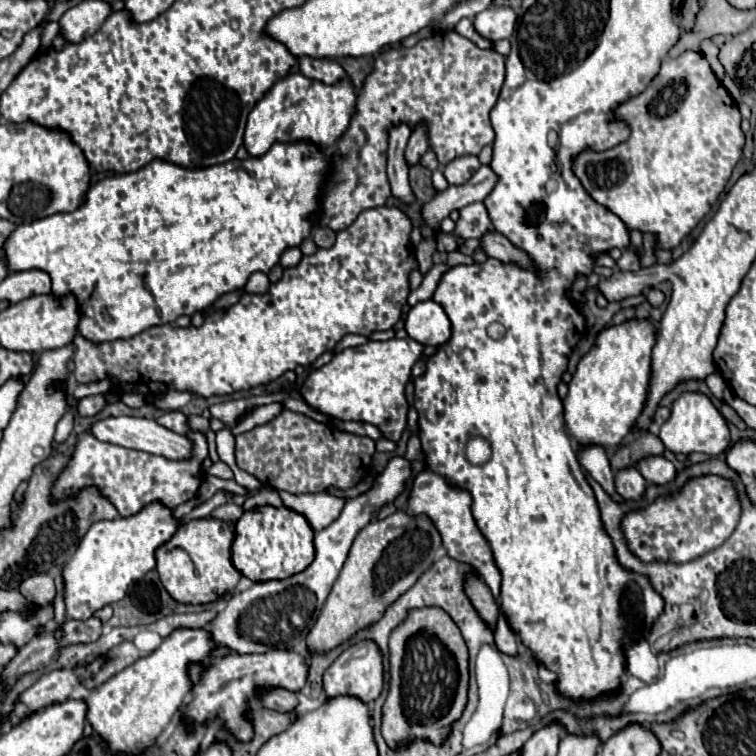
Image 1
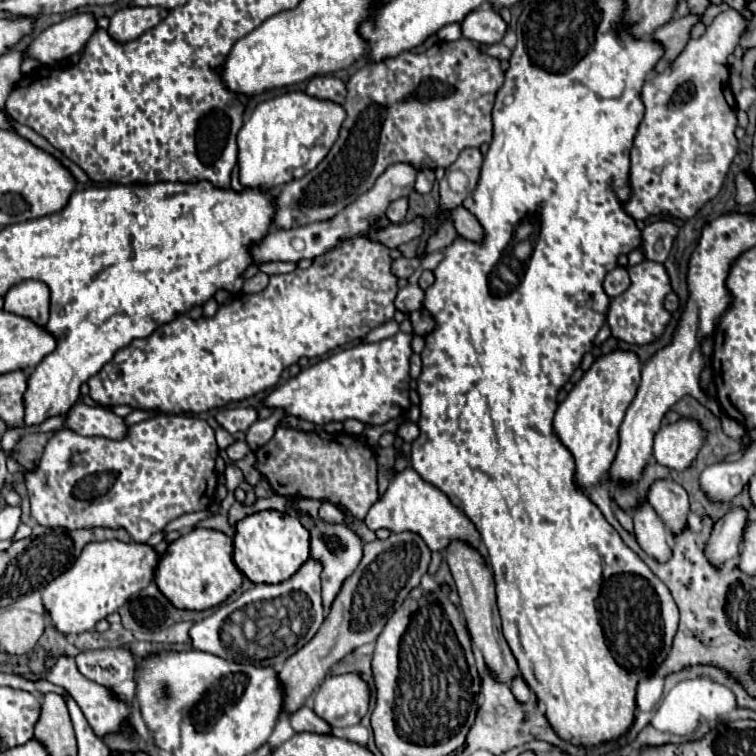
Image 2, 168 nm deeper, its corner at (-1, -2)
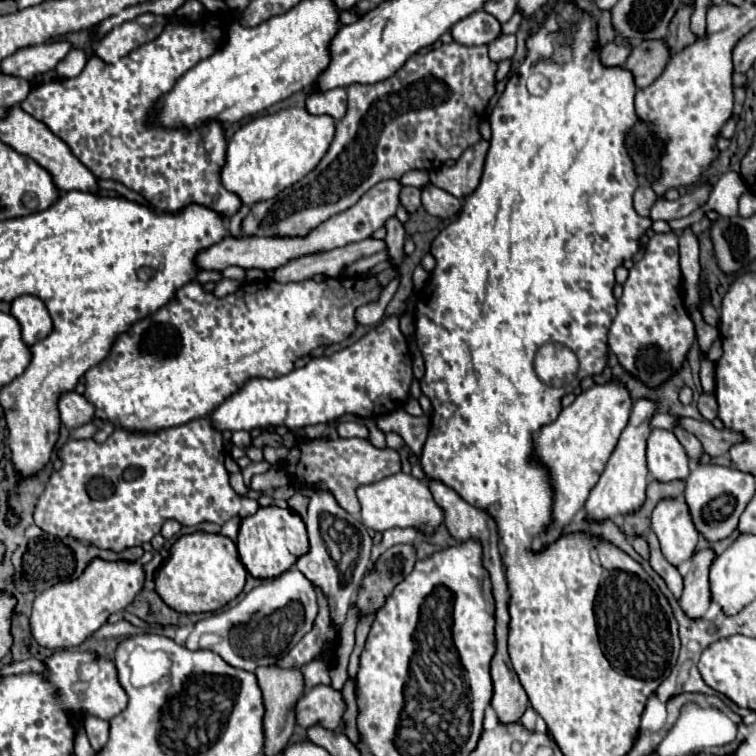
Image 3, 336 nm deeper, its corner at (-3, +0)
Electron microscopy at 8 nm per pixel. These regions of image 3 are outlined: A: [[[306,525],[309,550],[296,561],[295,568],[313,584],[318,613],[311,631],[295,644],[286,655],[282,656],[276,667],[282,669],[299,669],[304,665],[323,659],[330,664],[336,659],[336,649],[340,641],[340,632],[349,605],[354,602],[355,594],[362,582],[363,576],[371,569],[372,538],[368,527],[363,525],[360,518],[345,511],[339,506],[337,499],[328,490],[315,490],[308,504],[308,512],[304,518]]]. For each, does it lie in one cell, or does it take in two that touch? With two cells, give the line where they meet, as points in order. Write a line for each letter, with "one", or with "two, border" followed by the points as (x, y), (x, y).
A: two, border (313, 584), (326, 596), (332, 625), (338, 631)

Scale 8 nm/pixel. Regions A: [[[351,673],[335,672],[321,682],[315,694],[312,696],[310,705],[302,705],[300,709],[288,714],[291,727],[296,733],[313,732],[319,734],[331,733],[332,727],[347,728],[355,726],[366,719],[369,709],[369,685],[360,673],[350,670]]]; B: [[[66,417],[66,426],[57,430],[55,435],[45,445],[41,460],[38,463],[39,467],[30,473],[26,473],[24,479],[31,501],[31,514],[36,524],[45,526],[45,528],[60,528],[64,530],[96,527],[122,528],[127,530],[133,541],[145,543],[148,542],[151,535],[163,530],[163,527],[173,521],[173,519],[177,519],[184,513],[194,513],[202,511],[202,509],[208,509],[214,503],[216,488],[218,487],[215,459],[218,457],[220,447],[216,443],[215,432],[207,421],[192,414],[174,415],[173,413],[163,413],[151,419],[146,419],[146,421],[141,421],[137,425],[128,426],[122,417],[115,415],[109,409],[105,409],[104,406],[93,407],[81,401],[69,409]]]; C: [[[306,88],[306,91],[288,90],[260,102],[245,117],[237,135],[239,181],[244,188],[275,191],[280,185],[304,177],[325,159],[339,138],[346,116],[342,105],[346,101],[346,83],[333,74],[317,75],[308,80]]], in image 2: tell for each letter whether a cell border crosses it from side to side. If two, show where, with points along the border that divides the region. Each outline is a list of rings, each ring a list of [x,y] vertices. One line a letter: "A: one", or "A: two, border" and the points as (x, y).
A: two, border (310, 704), (311, 708), (330, 725)
B: two, border (129, 426), (125, 436), (120, 440), (113, 440), (102, 436), (85, 436), (65, 427)
C: two, border (305, 92), (309, 95), (321, 99), (334, 100), (341, 104)

